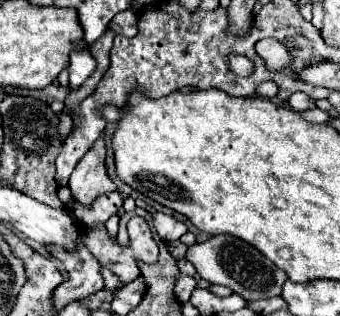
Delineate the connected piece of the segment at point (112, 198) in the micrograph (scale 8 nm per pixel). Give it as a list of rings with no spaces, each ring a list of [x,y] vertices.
[[[119,191],[107,193],[103,197],[99,197],[91,207],[83,207],[79,203],[75,203],[73,215],[77,219],[79,225],[83,227],[99,227],[103,225],[109,217],[113,217],[123,205],[123,197]]]

